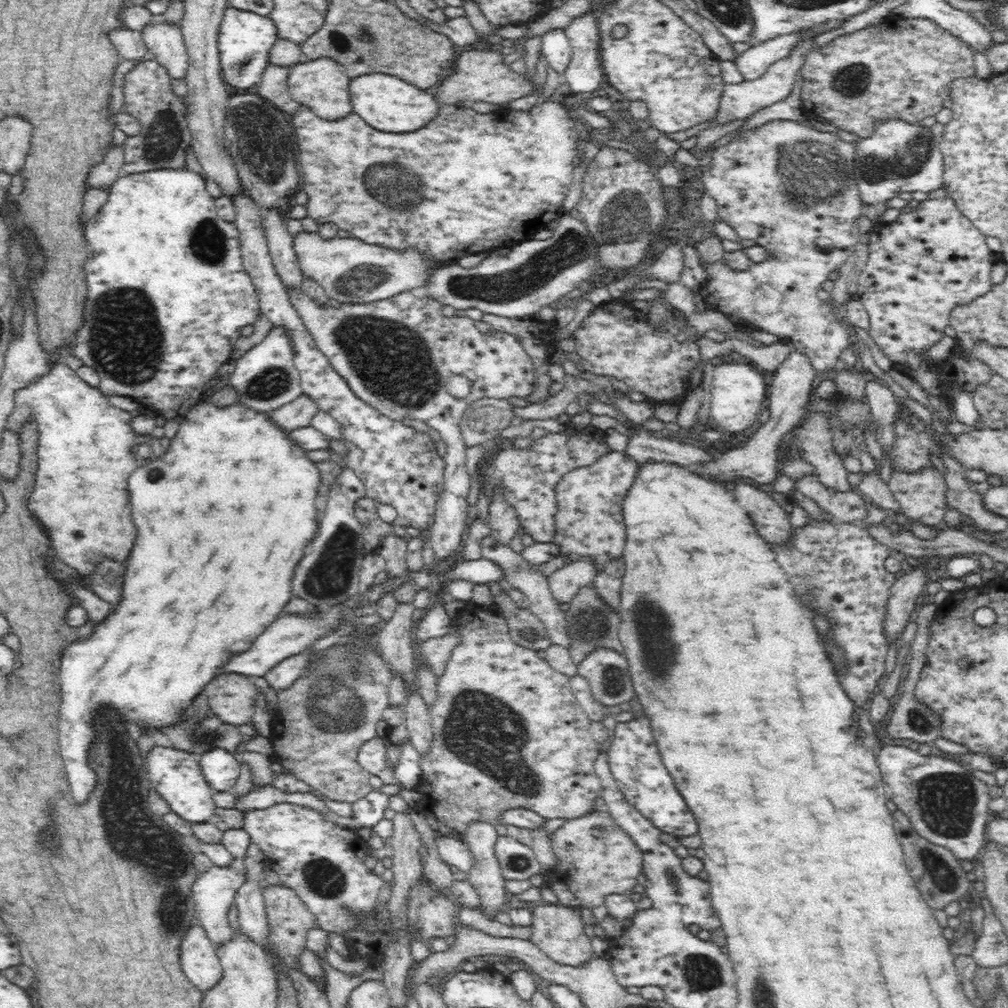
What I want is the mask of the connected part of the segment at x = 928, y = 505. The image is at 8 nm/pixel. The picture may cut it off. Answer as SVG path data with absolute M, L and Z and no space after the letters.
M932 464L921 467L918 471L904 472L893 468L889 483L887 484L895 500L902 508L903 514L909 519L918 520L921 524L935 526L943 522L944 514L948 510L945 503L945 477L944 473L934 468Z

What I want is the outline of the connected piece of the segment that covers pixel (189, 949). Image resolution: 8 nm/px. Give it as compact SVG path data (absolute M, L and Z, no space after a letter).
M196 920L194 923L190 922L186 929L180 952L181 969L200 991L211 989L220 980L223 968L217 949Z

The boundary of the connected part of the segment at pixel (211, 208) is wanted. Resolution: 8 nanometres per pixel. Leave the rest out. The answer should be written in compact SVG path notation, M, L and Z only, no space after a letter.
M152 170L140 174L122 175L108 191L108 200L85 224L85 240L89 254L85 260L86 267L86 299L83 309L82 328L76 333L70 354L80 358L83 364L93 368L99 376L98 389L106 396L128 396L140 403L146 403L154 408L161 408L167 419L179 419L189 412L193 404L203 397L204 384L209 384L224 362L231 360L234 343L238 340L243 326L253 325L261 313L259 298L250 275L246 272L241 255L240 232L233 223L224 221L216 213L215 198L206 191L205 180L188 170Z

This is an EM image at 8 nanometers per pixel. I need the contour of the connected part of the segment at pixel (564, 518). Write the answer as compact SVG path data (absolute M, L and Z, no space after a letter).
M610 451L591 465L571 470L557 482L555 486L555 497L557 498L556 532L554 532L552 542L559 546L559 554L567 556L570 561L587 556L593 560L598 572L614 558L622 558L627 537L622 507L626 493L637 476L638 469L639 462L636 462L624 452Z

